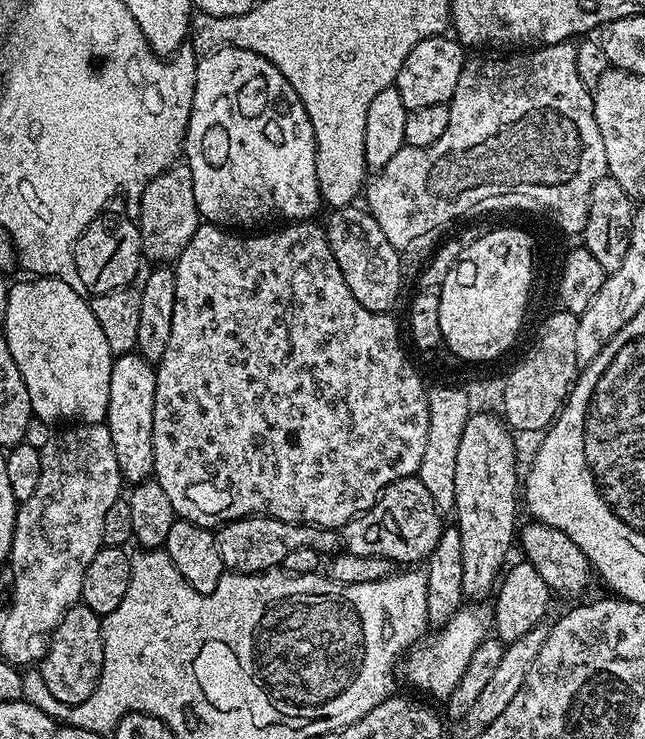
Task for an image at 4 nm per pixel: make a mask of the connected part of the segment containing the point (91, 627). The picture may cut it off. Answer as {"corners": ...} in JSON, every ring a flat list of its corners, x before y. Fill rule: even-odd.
{"corners":[[83,602,75,604,58,622,48,640,46,654,38,665,38,674,44,683,44,691,60,706,86,702,100,681,104,657,104,630,102,618,94,614]]}

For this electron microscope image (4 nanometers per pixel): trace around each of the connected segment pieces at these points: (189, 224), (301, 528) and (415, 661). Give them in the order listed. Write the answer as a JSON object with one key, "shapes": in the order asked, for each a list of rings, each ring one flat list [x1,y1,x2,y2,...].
{"shapes":[[[177,162,164,172,157,174,139,193,140,241,144,247,144,260,156,266,174,262,186,250,194,230,202,223,198,206,194,202,194,178,187,163]],[[247,516,241,520,232,520,229,524,221,524,216,532,218,554,222,554,222,562,229,572,270,572,283,565,286,554,290,554,290,550,299,550,308,546,310,550,318,550,321,554,332,554,341,547,341,544,342,536,339,531,319,528,313,524,291,524,269,516]],[[474,602,460,607,454,618,450,618,450,622,446,622,446,626,435,633,432,644,425,648,413,646,408,649,406,661,408,660,409,682,432,696,447,698,454,686,462,682,462,674,466,674,466,666,470,666,470,657,474,655,474,650,478,650,489,632,490,612,487,607]]]}

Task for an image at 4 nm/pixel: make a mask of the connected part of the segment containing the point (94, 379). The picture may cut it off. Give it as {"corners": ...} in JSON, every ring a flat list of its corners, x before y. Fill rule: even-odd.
{"corners":[[55,286,56,288,48,288,44,292,44,296,16,296,9,295,6,302,6,318,2,322,2,335,6,338,10,354,14,358,14,362,18,366,18,370,22,374,22,382,26,382,26,394,30,394,30,406,32,407,32,415,37,420,46,420,49,422,57,422,56,420,68,420,73,425,77,424,103,424,108,418,108,403,110,402,110,370,114,353,110,350,110,346,106,346,106,338,102,334,102,326,98,326,98,318,94,318,92,313,92,305,85,297,79,296,74,290,63,286]]}

